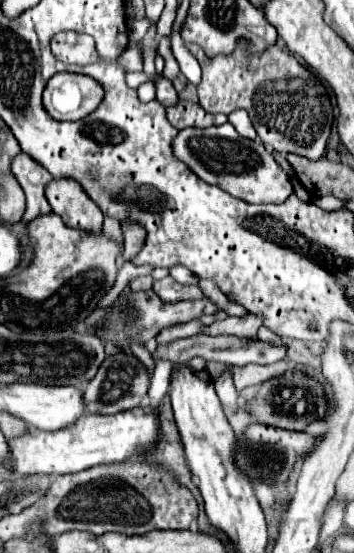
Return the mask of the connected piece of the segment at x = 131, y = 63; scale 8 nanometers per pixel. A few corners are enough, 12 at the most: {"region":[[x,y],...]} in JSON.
{"region":[[130,49],[118,57],[126,71],[142,71],[138,49]]}

